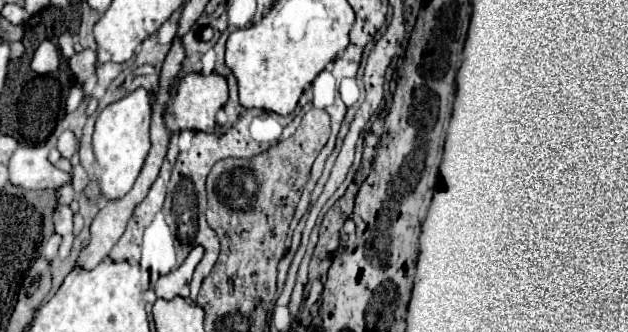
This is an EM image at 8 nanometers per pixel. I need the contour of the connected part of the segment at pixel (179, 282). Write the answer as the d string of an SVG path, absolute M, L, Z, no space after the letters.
M195 245L179 269L159 277L159 281L155 283L155 295L161 299L173 299L177 295L189 299L189 277L193 277L193 271L201 261L201 257L203 257L203 247Z

